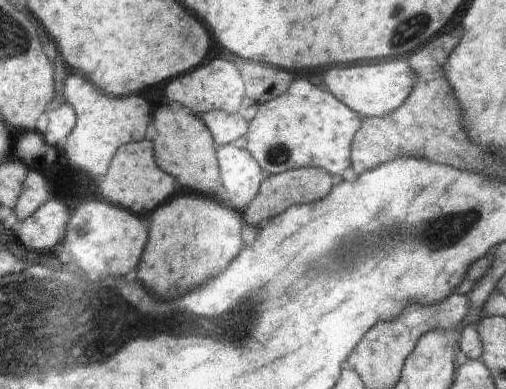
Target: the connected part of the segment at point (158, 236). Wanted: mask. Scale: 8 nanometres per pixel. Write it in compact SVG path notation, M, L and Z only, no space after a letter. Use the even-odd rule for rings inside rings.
M181 194L173 198L173 202L161 206L161 210L154 210L149 217L153 222L153 234L149 234L149 250L145 250L141 274L153 274L153 278L145 280L141 274L137 276L141 282L145 282L145 286L149 286L149 290L167 292L173 300L193 292L207 278L221 272L243 246L243 216L223 204L217 206L205 196ZM193 214L197 214L197 218L203 216L203 224L193 224Z

